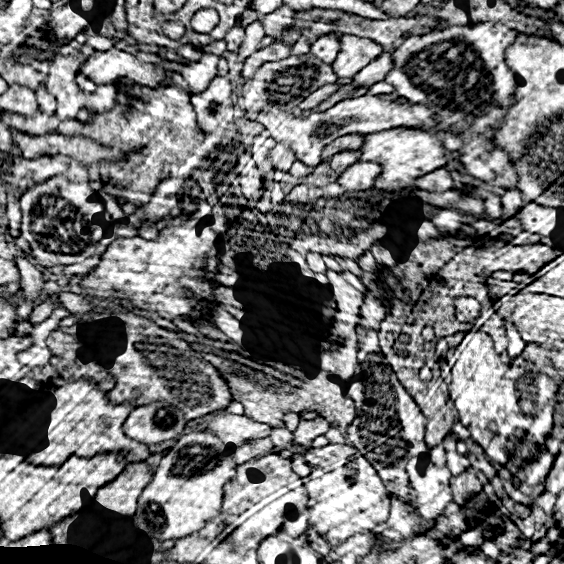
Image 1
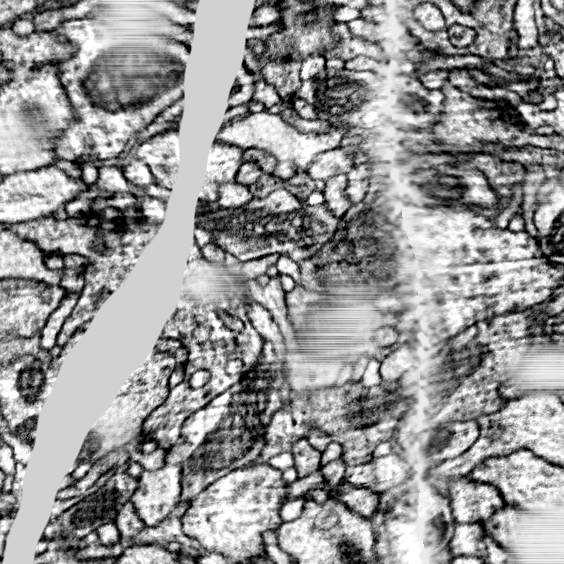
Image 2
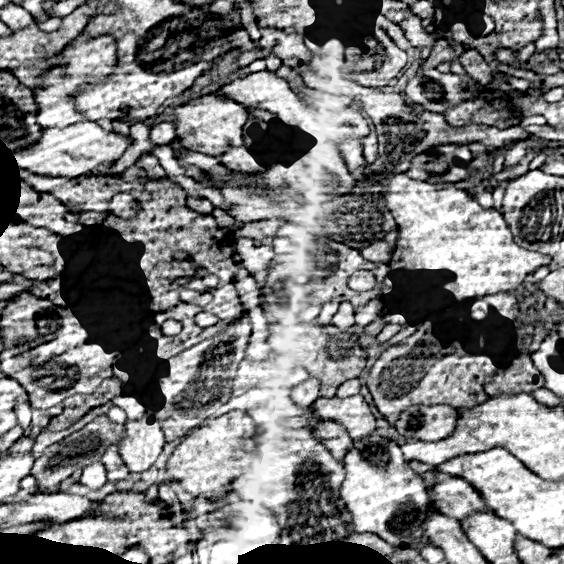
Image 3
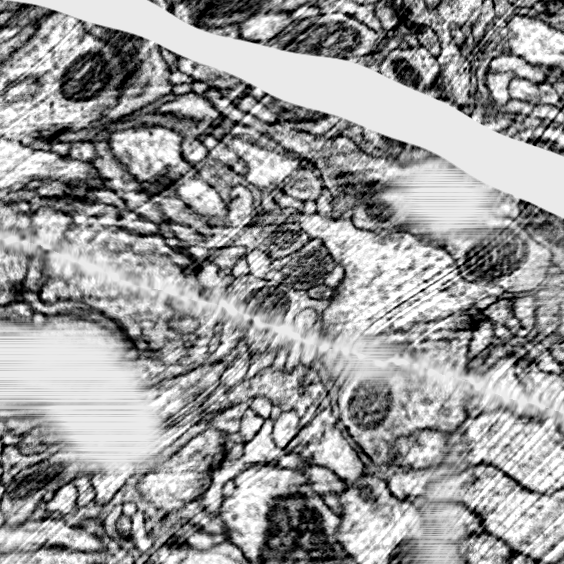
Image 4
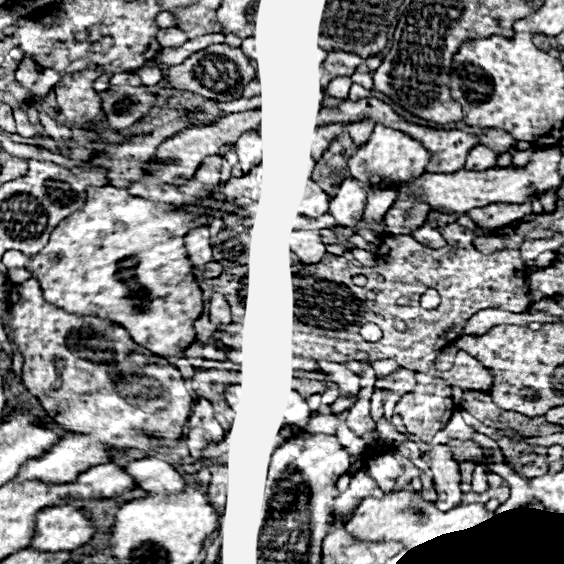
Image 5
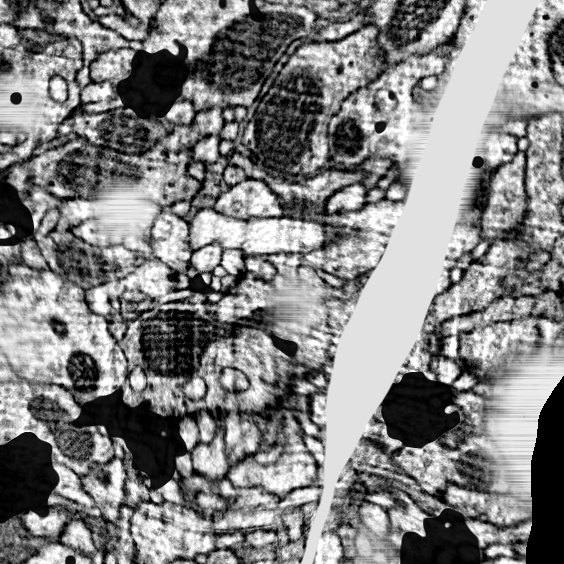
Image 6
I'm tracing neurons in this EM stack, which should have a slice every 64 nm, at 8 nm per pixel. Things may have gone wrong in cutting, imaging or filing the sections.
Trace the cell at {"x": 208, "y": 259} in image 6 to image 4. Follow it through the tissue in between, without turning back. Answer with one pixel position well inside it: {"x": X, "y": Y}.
{"x": 195, "y": 194}

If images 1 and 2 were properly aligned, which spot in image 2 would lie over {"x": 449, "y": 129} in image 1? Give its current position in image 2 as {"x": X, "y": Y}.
{"x": 133, "y": 123}

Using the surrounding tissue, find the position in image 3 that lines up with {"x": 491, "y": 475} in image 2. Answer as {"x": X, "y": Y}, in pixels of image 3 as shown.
{"x": 464, "y": 470}

